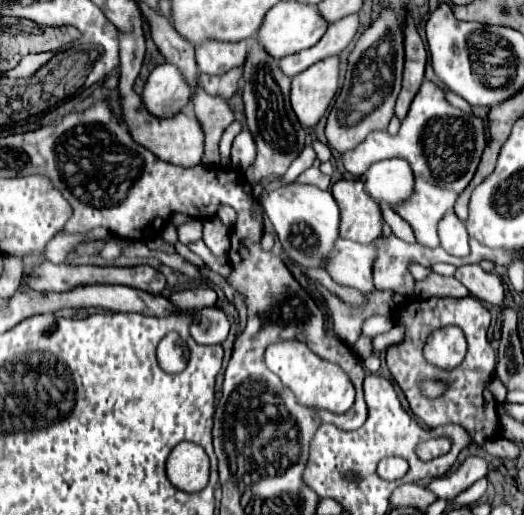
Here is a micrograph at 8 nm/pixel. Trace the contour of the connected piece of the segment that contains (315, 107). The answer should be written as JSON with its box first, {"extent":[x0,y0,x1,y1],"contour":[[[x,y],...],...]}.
{"extent":[292,57,338,127],"contour":[[[338,57],[314,63],[292,79],[292,109],[304,127],[314,127],[338,91]]]}

